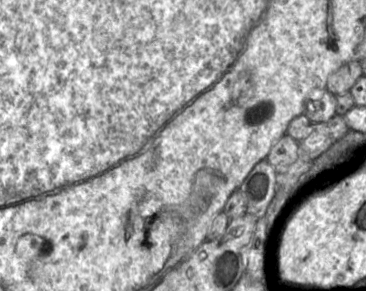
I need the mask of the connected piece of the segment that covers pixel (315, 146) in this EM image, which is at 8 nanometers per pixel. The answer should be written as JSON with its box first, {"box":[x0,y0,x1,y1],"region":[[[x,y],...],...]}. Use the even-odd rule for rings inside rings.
{"box":[300,114,348,161],"region":[[[337,114],[327,121],[311,123],[307,136],[300,141],[300,149],[314,161],[348,131],[343,116]]]}

